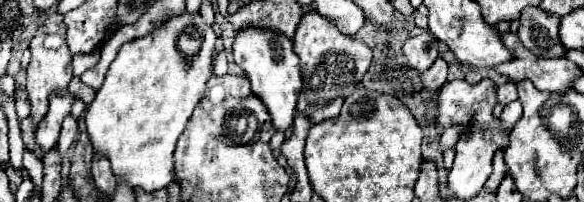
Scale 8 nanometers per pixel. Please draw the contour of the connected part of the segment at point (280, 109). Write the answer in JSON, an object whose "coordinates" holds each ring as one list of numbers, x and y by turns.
{"coordinates":[[240,31,234,39,234,61,244,69,246,77,250,79,252,93,258,95,258,99,266,105,272,117,272,127,282,133,288,131,294,123,296,101,302,89,302,75,298,67,298,57,292,51,292,41,270,31]]}

